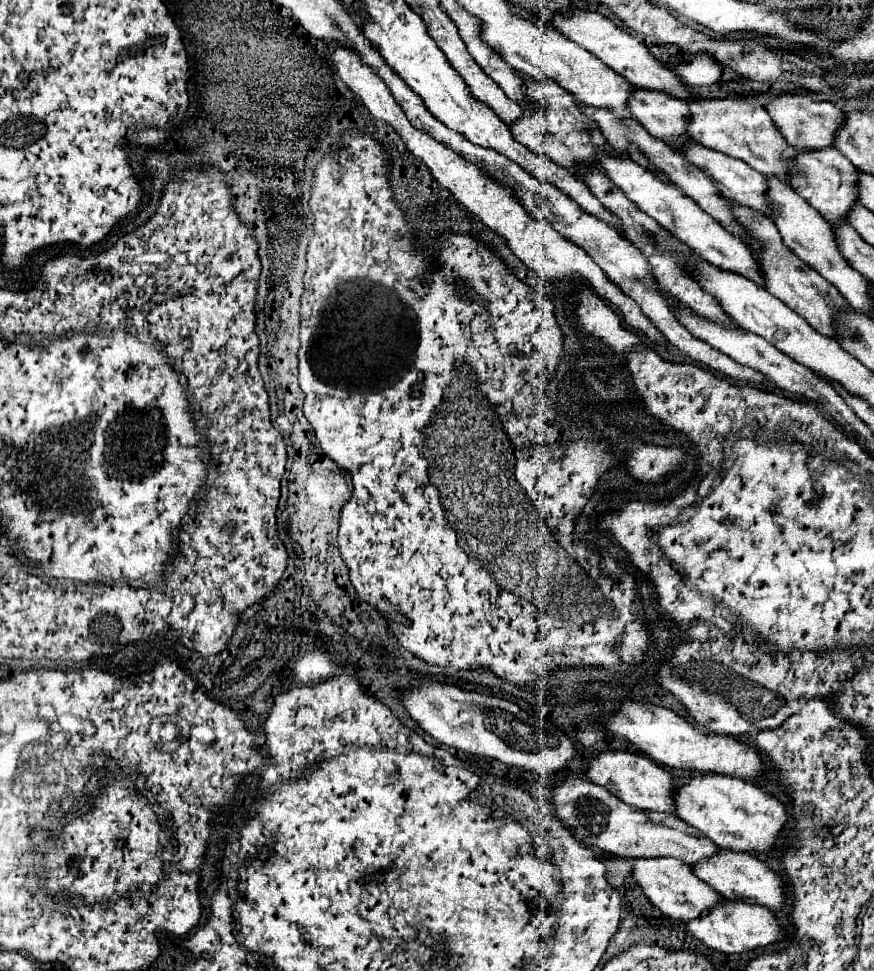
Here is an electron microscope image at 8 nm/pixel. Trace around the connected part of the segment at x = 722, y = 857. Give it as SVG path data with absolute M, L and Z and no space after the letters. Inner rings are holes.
M718 849L708 859L700 859L698 863L690 865L694 875L716 889L722 897L728 899L742 899L746 903L758 903L768 909L780 909L784 905L784 881L762 861L744 851L732 849Z

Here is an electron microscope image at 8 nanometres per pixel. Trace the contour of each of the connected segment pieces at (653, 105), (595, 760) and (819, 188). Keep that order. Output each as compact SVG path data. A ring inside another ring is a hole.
M636 87L628 97L628 109L652 137L666 141L674 149L690 139L684 131L688 103L668 95L666 91Z
M598 751L596 755L590 755L586 759L584 773L592 783L602 785L620 801L632 807L648 811L664 811L664 813L672 813L674 809L672 805L674 775L644 755L636 755L630 751Z
M824 147L824 149L796 149L796 155L788 161L788 177L792 187L798 195L802 195L816 211L824 215L824 219L830 219L832 223L838 223L840 213L842 217L846 211L858 201L854 183L856 183L856 169L836 147Z

